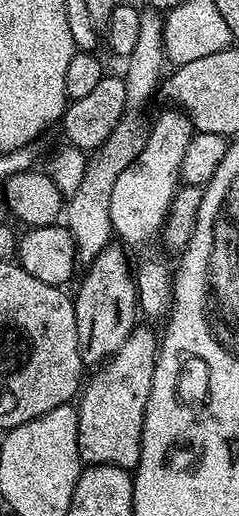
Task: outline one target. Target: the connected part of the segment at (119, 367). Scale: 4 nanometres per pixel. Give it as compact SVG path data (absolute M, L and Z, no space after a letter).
M138 326L133 333L119 346L119 350L109 357L104 364L96 369L93 377L84 381L76 401L77 410L77 441L81 451L81 459L86 465L110 464L120 468L136 469L141 453L141 439L143 438L143 418L147 410L147 398L151 398L151 378L157 361L159 347L158 333L151 329Z

